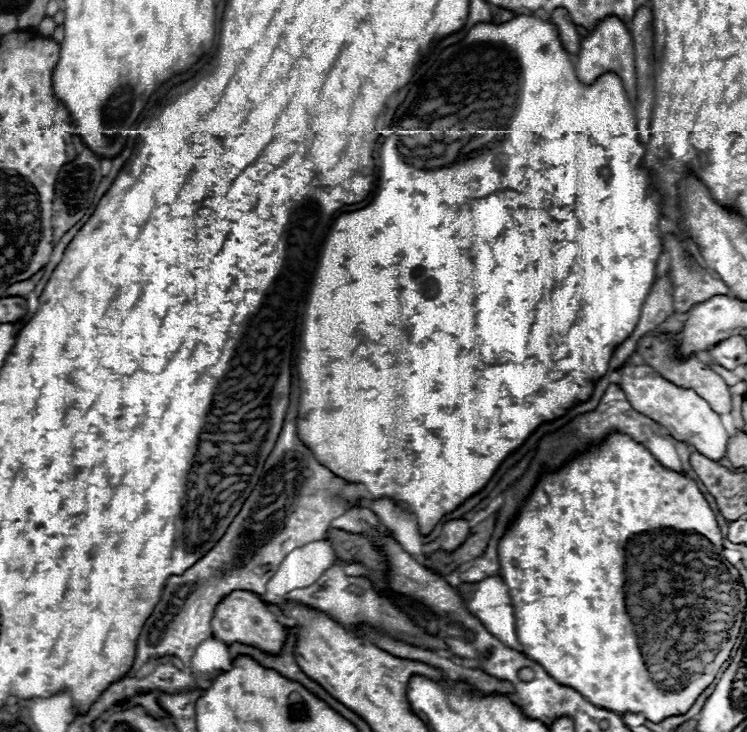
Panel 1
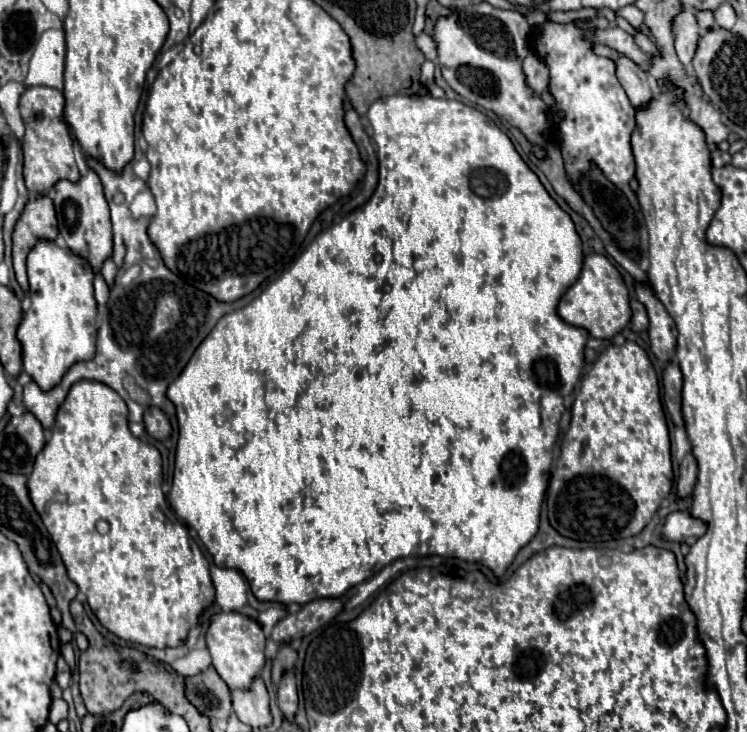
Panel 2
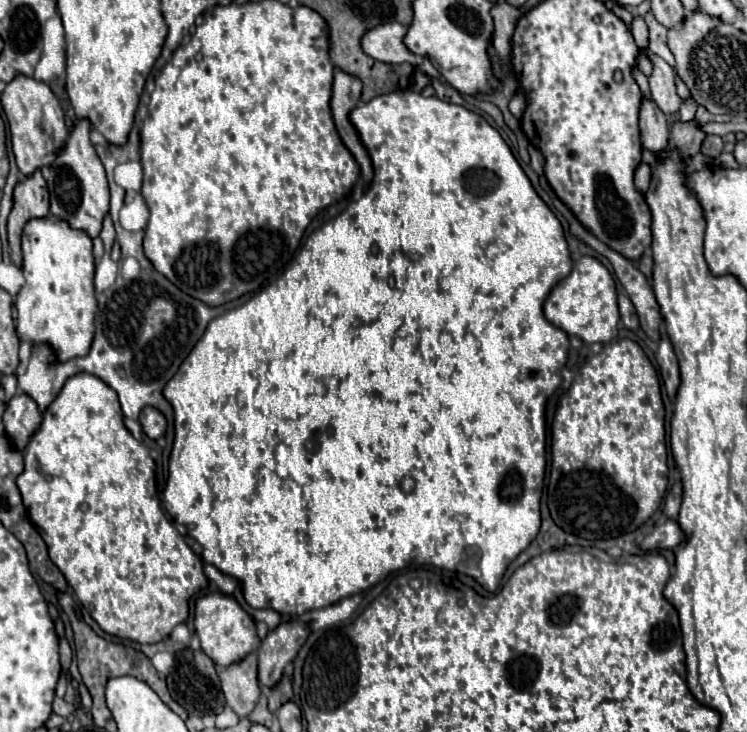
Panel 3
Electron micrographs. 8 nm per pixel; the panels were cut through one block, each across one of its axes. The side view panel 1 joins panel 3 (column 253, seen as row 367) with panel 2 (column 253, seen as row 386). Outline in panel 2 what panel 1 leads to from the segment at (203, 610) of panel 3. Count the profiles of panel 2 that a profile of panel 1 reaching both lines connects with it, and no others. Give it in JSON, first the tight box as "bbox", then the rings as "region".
{"bbox":[206,612,266,690],"region":[[[222,612],[216,614],[210,622],[208,634],[206,634],[206,644],[212,656],[212,666],[220,674],[220,678],[228,684],[230,690],[246,690],[254,682],[256,676],[260,676],[266,656],[264,656],[264,646],[266,646],[266,636],[260,628],[260,624],[248,616],[242,616],[240,612]]]}

